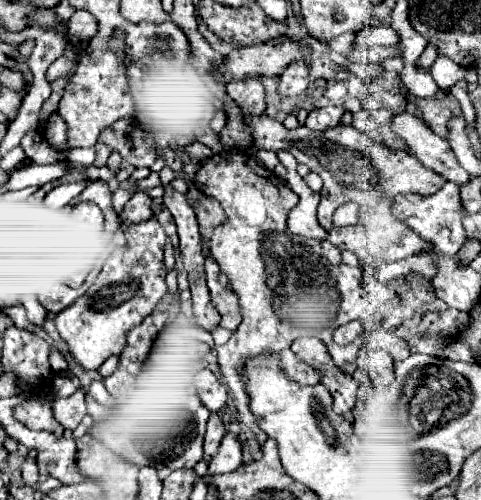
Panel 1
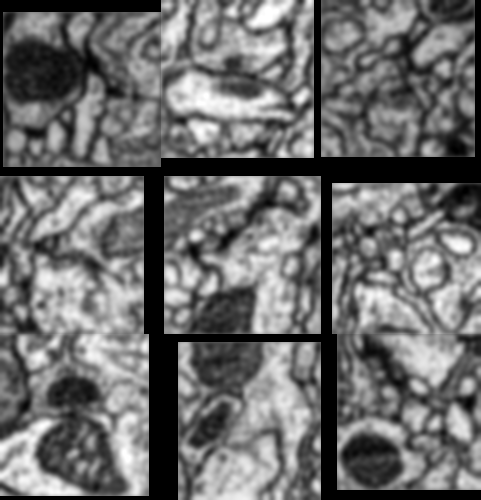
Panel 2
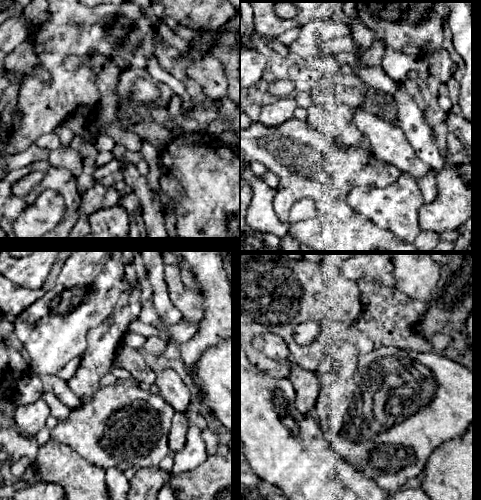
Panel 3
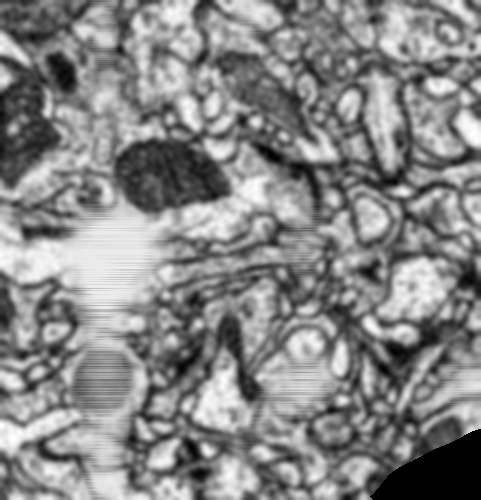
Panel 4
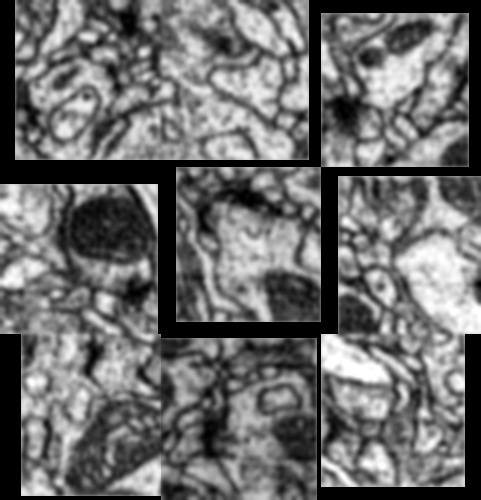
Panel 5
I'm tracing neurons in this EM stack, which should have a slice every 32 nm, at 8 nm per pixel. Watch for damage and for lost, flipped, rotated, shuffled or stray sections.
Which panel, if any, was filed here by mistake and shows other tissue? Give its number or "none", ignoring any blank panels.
none

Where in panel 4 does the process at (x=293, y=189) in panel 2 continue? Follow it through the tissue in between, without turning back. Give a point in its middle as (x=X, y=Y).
(x=329, y=196)

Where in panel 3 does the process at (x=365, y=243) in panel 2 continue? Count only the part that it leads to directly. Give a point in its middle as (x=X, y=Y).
(x=98, y=198)

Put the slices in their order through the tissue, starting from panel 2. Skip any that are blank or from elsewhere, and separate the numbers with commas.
2, 4, 1, 3, 5

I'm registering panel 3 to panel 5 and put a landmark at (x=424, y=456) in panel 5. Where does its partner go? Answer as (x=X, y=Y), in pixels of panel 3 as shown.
(x=248, y=83)

